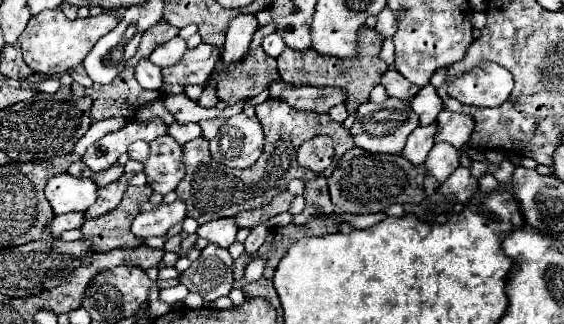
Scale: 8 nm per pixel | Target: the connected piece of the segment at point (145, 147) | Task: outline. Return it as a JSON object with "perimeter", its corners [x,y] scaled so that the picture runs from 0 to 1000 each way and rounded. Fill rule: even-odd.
{"perimeter":[[[243,432],[243,438],[229,444],[229,457],[225,457],[225,475],[229,475],[229,488],[236,488],[236,494],[257,500],[257,488],[261,488],[261,475],[264,475],[264,444],[261,444],[261,438],[250,438],[250,432]]]}

